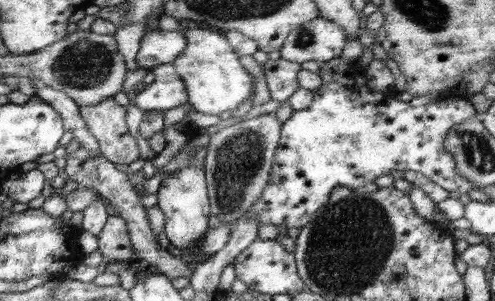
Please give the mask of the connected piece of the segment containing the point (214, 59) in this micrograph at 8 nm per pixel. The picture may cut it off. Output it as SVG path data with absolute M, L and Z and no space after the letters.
M183 25L179 31L186 36L186 49L171 64L186 86L188 102L193 111L220 116L222 112L235 111L244 101L252 98L252 76L240 64L240 56L232 49L224 33L198 26L184 28Z

